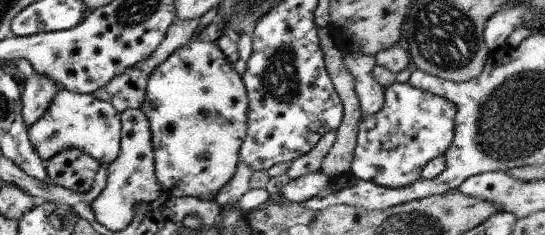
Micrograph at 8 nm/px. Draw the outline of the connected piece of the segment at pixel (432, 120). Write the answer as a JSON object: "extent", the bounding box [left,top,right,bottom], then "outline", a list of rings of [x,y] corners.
{"extent":[349,82,456,188],"outline":[[[394,82],[384,88],[383,94],[384,101],[381,110],[373,116],[360,118],[349,172],[355,178],[373,182],[377,186],[403,188],[420,178],[421,168],[431,158],[443,155],[446,148],[449,148],[453,138],[453,116],[455,116],[456,108],[449,100],[433,96],[424,90],[417,90],[408,82],[402,84]]]}

